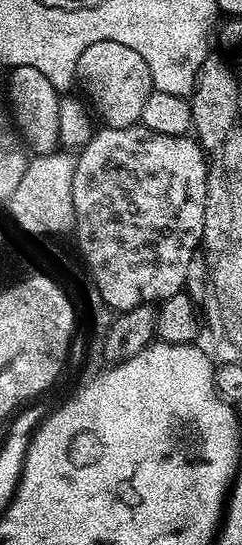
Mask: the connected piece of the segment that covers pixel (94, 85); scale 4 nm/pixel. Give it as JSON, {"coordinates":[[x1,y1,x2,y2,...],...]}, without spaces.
{"coordinates":[[95,41,95,45,87,45,77,62,76,82,79,87,81,83,85,90,84,98,91,104,99,119,101,114,105,127,138,126,143,105,147,105,147,97,151,97,155,89,147,61,143,61,143,57,135,53,135,49,119,45,119,41]]}

